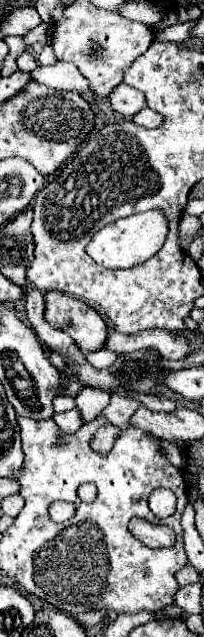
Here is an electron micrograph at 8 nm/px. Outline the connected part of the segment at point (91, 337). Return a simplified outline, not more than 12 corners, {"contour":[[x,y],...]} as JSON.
{"contour":[[62,292],[44,294],[46,322],[84,354],[104,346],[94,308]]}

